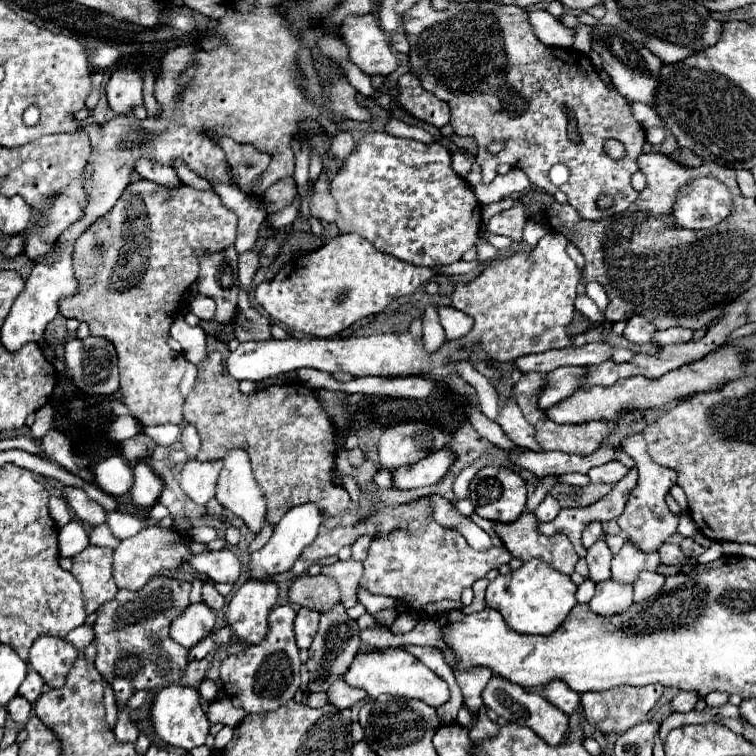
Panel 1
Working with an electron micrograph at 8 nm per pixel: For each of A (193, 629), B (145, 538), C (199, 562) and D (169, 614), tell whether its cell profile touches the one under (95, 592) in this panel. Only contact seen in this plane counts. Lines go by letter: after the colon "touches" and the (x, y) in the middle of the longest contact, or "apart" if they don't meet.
A: apart
B: touches (111, 570)
C: apart
D: touches (106, 601)

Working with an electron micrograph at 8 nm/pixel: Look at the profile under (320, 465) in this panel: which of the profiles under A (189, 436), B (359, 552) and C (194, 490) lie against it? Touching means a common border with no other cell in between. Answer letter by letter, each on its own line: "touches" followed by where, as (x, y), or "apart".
A: touches (198, 436)
B: apart
C: touches (207, 460)

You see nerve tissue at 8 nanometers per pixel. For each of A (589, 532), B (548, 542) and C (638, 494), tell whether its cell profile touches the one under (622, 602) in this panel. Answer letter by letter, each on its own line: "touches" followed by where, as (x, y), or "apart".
A: apart
B: apart
C: apart

